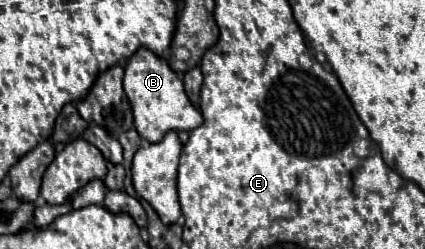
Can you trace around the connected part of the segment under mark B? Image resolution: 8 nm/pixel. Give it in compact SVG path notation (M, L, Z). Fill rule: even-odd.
M139 48L129 58L125 66L123 88L133 108L135 128L149 142L159 142L167 130L187 130L189 132L195 126L203 124L203 116L187 98L179 74L169 66L165 58L153 54L147 48Z

